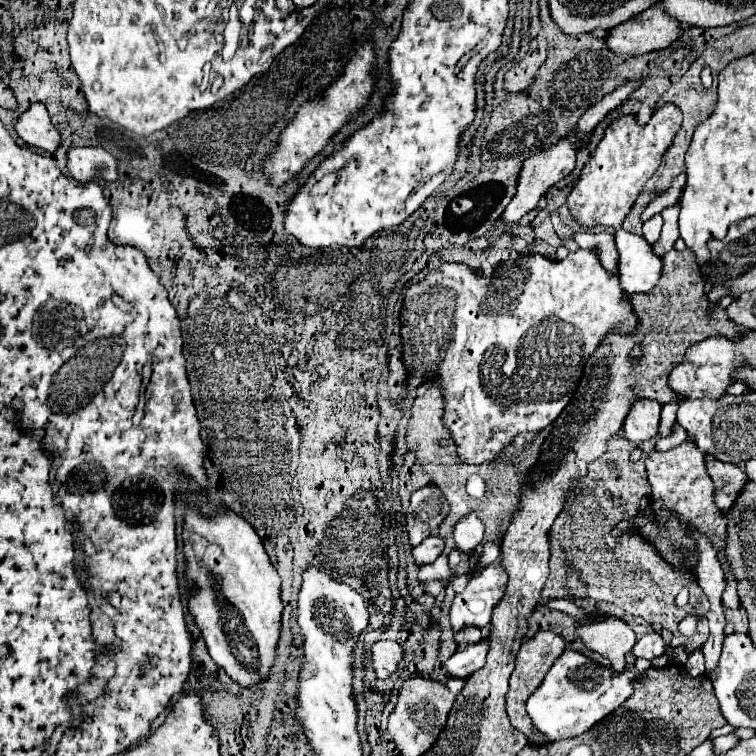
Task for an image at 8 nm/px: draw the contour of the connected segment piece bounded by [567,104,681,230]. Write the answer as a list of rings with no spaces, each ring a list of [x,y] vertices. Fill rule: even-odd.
[[[663,104],[653,112],[647,124],[639,124],[635,114],[621,116],[613,120],[597,144],[595,152],[587,160],[579,178],[575,180],[567,206],[573,220],[583,228],[595,226],[613,226],[621,228],[623,218],[631,212],[637,196],[641,194],[647,180],[655,174],[661,164],[663,152],[671,144],[675,132],[681,126],[681,110],[673,104]]]

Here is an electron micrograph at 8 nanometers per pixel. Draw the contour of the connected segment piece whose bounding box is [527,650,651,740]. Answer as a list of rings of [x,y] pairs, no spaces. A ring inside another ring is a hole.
[[[565,650],[563,656],[547,672],[545,682],[527,700],[527,714],[533,720],[533,728],[541,732],[547,740],[575,738],[583,734],[595,722],[619,708],[625,698],[631,696],[631,682],[645,676],[647,668],[651,668],[651,662],[645,658],[637,658],[633,672],[613,674],[609,668],[603,668],[587,656],[573,650]]]

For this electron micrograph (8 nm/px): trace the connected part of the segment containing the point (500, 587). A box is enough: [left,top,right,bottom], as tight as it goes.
[451,562,505,632]

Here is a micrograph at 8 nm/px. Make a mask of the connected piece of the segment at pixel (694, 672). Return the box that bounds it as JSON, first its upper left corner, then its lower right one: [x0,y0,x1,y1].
[685,652,705,676]

